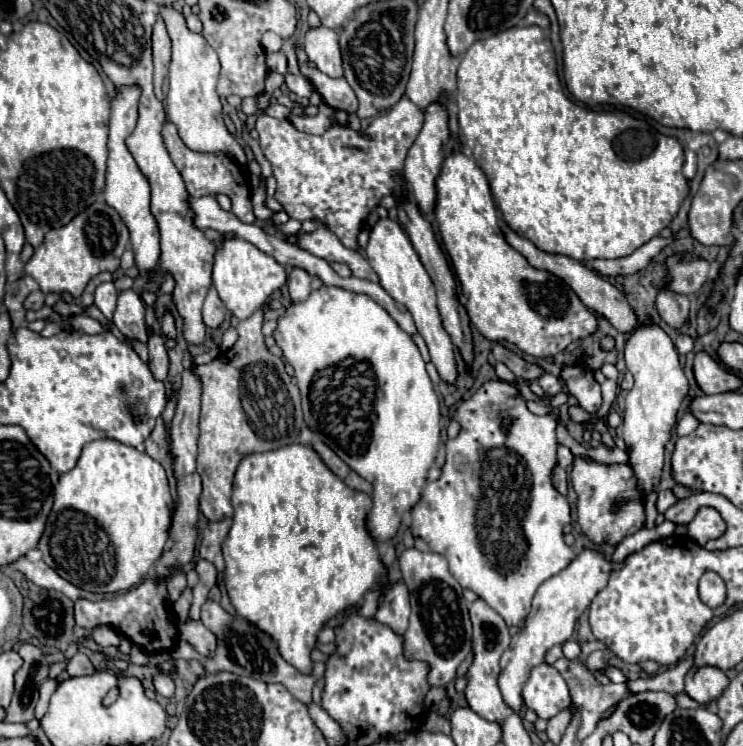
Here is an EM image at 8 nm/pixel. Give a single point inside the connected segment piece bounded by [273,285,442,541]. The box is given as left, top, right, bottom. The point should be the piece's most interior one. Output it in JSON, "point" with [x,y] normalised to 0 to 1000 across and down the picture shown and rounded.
{"point":[493,528]}

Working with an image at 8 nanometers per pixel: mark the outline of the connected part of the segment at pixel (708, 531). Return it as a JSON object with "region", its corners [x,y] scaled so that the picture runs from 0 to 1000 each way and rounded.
{"region":[[[943,680],[935,696],[925,704],[927,720],[933,720],[941,731],[949,731],[954,723],[970,720],[976,712],[976,698],[960,680]]]}

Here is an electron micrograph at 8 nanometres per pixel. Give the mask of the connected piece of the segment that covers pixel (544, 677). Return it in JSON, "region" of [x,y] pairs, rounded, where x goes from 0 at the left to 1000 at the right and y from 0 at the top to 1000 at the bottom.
{"region":[[[739,889],[720,894],[704,921],[704,937],[728,964],[742,964],[766,950],[769,932],[758,905]]]}

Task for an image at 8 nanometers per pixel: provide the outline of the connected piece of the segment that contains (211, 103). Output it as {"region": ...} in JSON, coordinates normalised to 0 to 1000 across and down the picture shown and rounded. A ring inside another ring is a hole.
{"region":[[[233,9],[219,12],[219,25],[233,55],[233,76],[227,87],[227,125],[222,133],[225,160],[238,170],[246,192],[268,205],[300,205],[314,216],[332,216],[327,197],[306,176],[297,133],[289,122],[295,101],[295,79],[273,47],[257,44],[249,34],[249,23]]]}

